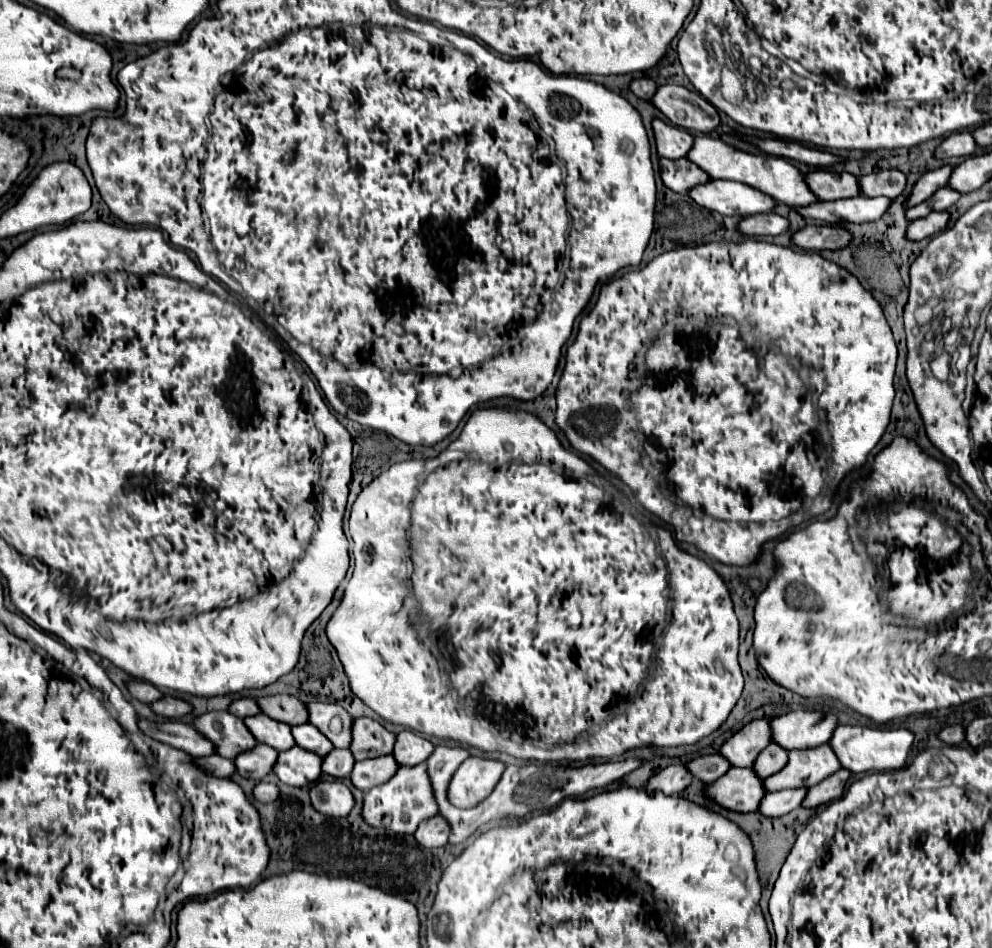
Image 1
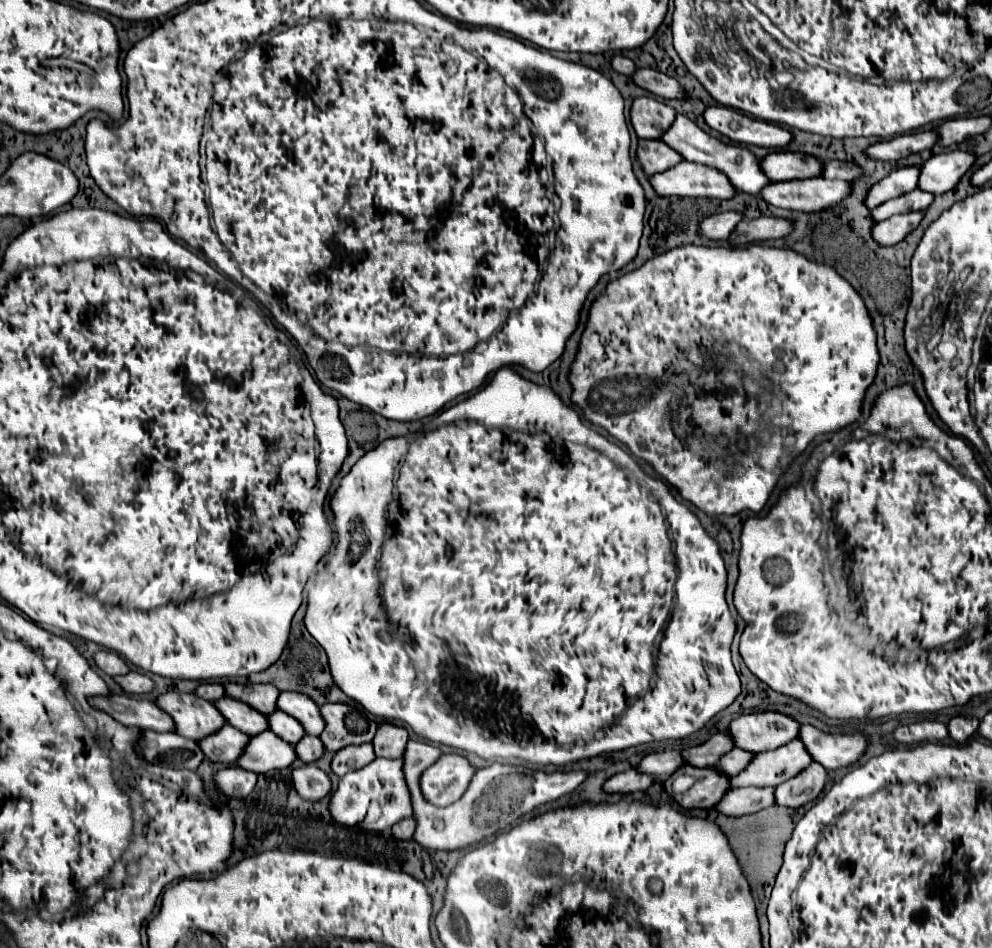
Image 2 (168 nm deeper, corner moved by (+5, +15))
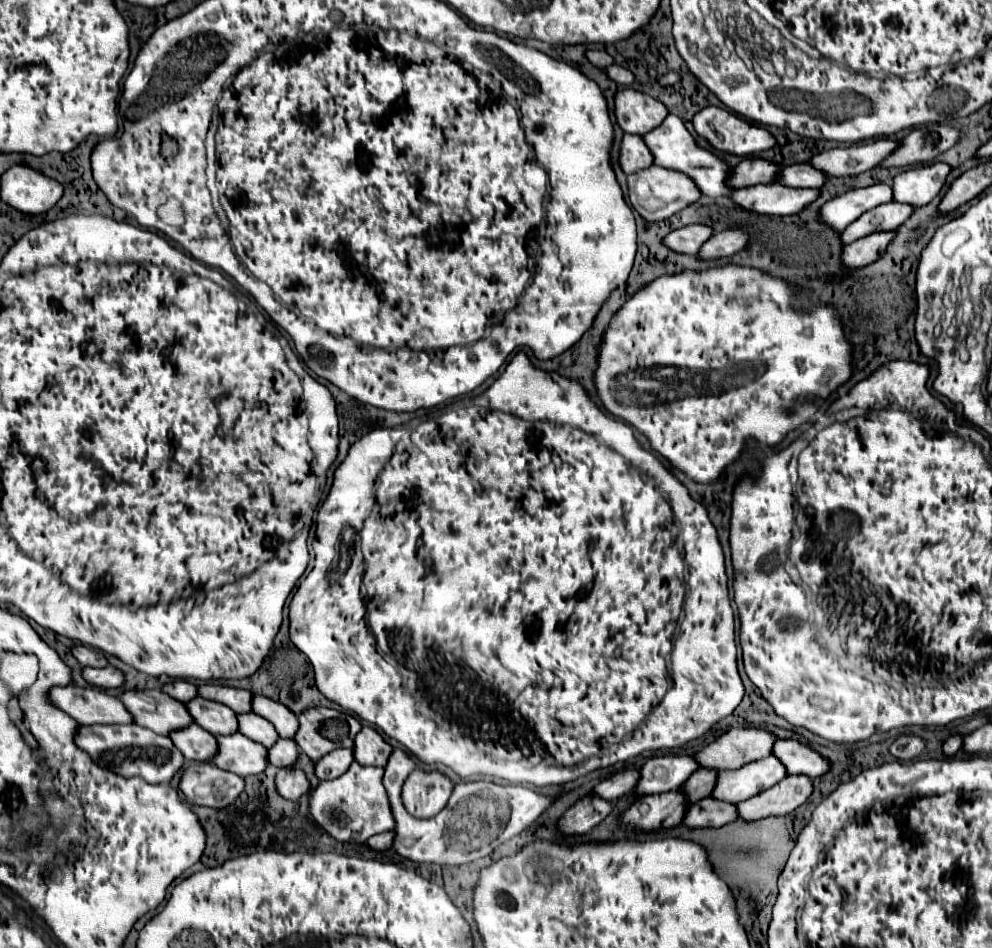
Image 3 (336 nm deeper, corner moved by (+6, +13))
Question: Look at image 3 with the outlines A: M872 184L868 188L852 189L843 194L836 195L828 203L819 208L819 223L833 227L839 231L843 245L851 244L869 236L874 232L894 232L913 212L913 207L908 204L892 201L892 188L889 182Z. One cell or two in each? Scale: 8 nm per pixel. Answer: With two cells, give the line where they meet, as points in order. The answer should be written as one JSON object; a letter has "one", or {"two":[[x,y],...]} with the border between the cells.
{"A":{"two":[[891,201],[880,203],[862,213],[843,230],[839,231]]}}

